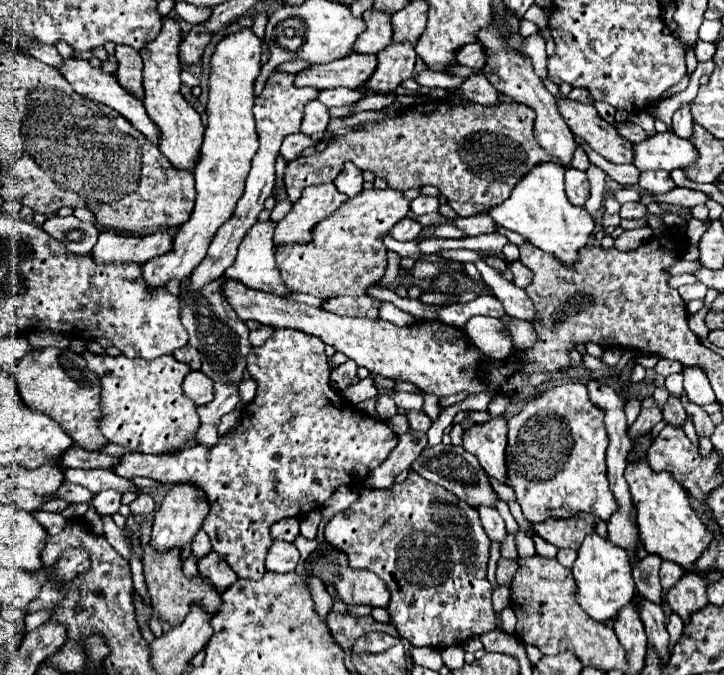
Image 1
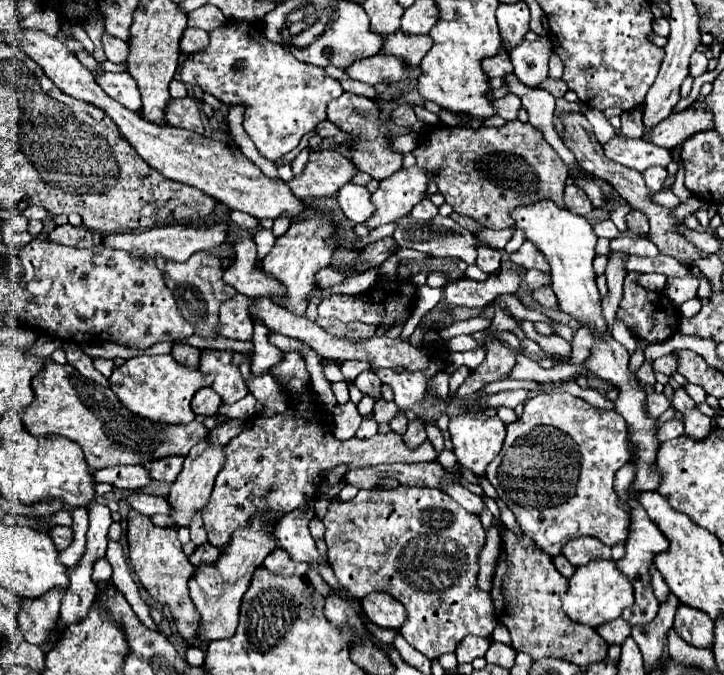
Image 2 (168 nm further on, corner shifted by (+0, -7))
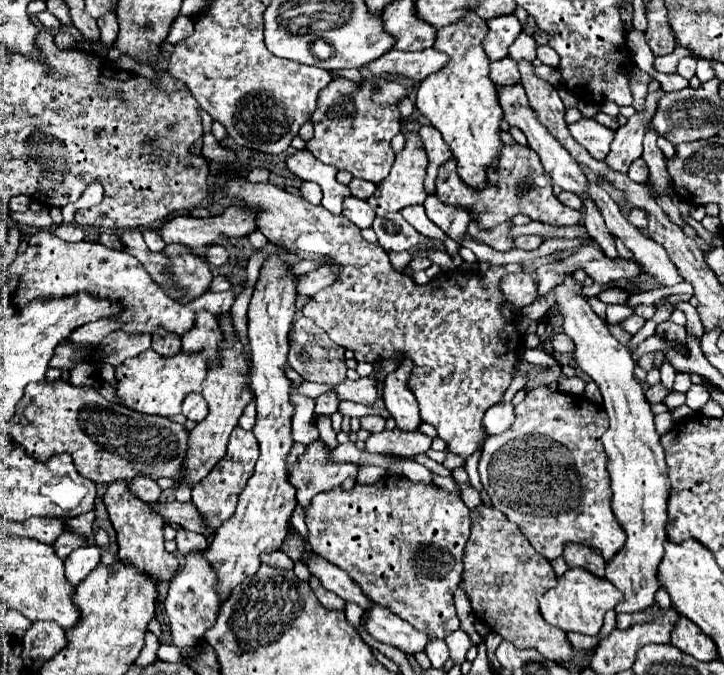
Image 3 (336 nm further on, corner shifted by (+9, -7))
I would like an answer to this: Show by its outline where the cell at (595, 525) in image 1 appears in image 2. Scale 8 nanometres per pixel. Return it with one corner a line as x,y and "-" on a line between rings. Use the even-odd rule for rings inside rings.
584,536
584,538
572,538
562,554
574,564
574,566
580,566
580,564
588,564
592,560
612,560
612,554
610,554
610,548
600,544
600,540
594,540
592,536

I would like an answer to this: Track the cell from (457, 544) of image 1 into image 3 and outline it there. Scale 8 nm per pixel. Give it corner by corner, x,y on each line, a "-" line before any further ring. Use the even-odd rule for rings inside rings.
387,474
381,480
377,480
371,486
363,486
363,484
355,484
351,490
341,490
341,488
333,488
329,492
323,492
319,496
313,498
311,508
307,510
305,516
307,528
309,528
309,544
313,552
319,552
319,556
323,556
325,560
329,560
331,564
343,568
351,580
355,580
355,584
361,586
363,594
379,604
385,604
389,610
393,610
397,616
401,616
403,620
407,620
413,628
425,632
429,636
429,642
437,640
437,638
445,638
447,634
459,630
459,618
455,612
455,604
453,604
453,592
459,588
461,576
463,576
463,554
465,554
465,544
469,540
469,532
471,532
471,510
463,504
463,500
451,492
447,492
445,488
439,486
425,486
425,484
413,484
411,480
407,480
405,476
395,476
395,474

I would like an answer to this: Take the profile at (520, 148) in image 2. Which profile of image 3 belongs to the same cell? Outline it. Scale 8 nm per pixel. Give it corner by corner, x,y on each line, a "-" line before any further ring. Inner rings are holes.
519,142
503,144
495,160
497,160
497,166
487,168
487,184
483,188
471,188
463,184
461,176
457,174
457,164
455,164
457,160
449,158
445,164
439,166
439,174
435,180
437,198
445,204
453,204
453,206
469,210
471,214
477,216
479,224
485,230
495,228
503,222
509,222
517,214
525,214
531,220
539,220
539,222
555,224
555,226
573,226
581,220
579,210
571,210
555,198
551,190
551,180
545,176
539,156
529,146
523,146

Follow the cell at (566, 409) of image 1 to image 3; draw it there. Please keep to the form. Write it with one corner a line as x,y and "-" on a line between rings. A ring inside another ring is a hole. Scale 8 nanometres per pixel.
547,386
529,390
525,400
515,406
515,424
503,434
489,436
483,444
479,460
479,476
493,506
515,522
531,546
547,560
559,558
567,542
593,546
605,560
625,544
625,532
619,528
611,512
611,486
607,472
607,452
601,442
607,416
601,406
591,404
583,396
567,396
551,392

